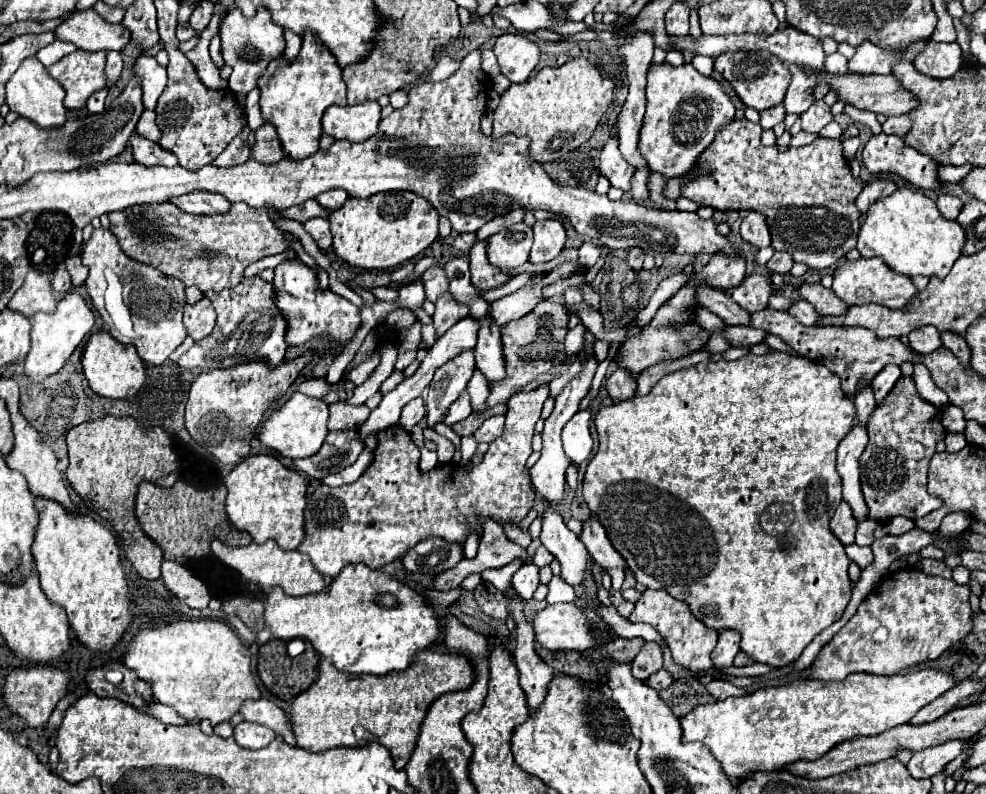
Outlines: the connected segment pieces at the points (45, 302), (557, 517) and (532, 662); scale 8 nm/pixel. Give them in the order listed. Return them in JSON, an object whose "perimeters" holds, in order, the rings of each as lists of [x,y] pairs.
{"perimeters":[[[[31,269],[27,273],[25,283],[9,301],[9,307],[25,317],[33,317],[39,311],[51,313],[55,311],[55,305],[57,305],[57,299],[53,297],[53,291],[51,291],[51,277],[37,269]]],[[[547,507],[543,513],[541,543],[559,561],[559,565],[561,565],[559,577],[575,589],[575,601],[587,603],[583,581],[585,581],[587,563],[591,561],[591,557],[585,551],[585,545],[577,539],[577,535],[567,529],[559,509],[555,509],[555,507]]],[[[507,597],[507,601],[511,607],[511,617],[517,623],[517,647],[513,659],[519,669],[519,681],[527,697],[529,713],[535,713],[547,695],[549,683],[553,679],[553,669],[547,663],[543,663],[533,649],[535,633],[533,627],[525,621],[519,597]]]]}

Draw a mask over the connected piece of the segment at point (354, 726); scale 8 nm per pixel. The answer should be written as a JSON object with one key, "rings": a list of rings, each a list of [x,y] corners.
{"rings":[[[425,651],[403,673],[393,671],[387,675],[351,675],[323,659],[317,683],[297,695],[291,705],[297,743],[309,751],[327,751],[335,747],[363,747],[377,741],[391,751],[395,767],[405,769],[429,705],[445,693],[471,687],[473,679],[469,659],[459,653]]]}

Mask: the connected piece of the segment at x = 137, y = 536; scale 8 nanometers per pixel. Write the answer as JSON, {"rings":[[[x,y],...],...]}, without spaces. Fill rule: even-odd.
{"rings":[[[105,417],[73,427],[67,435],[67,479],[81,495],[87,509],[111,523],[123,551],[143,579],[159,579],[163,551],[149,541],[135,519],[135,495],[141,481],[171,487],[179,479],[179,461],[171,437],[161,427],[139,427],[133,417]]]}

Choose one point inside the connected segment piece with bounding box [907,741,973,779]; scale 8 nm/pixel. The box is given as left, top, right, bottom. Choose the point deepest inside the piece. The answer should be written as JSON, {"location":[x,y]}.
{"location":[923,764]}

